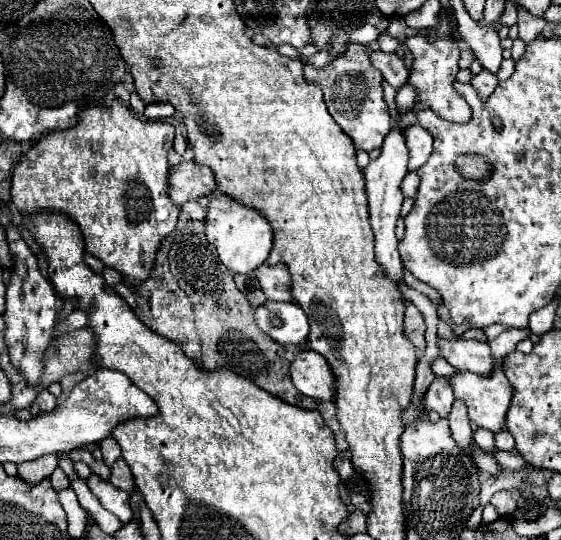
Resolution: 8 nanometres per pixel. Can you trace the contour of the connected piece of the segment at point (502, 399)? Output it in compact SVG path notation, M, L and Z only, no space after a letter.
M494 371L494 375L482 377L474 373L456 373L450 379L454 387L454 395L468 405L468 417L472 423L476 423L482 429L488 429L492 433L498 433L506 427L506 411L510 409L512 397L514 397L514 387L510 385L508 377L502 371Z

